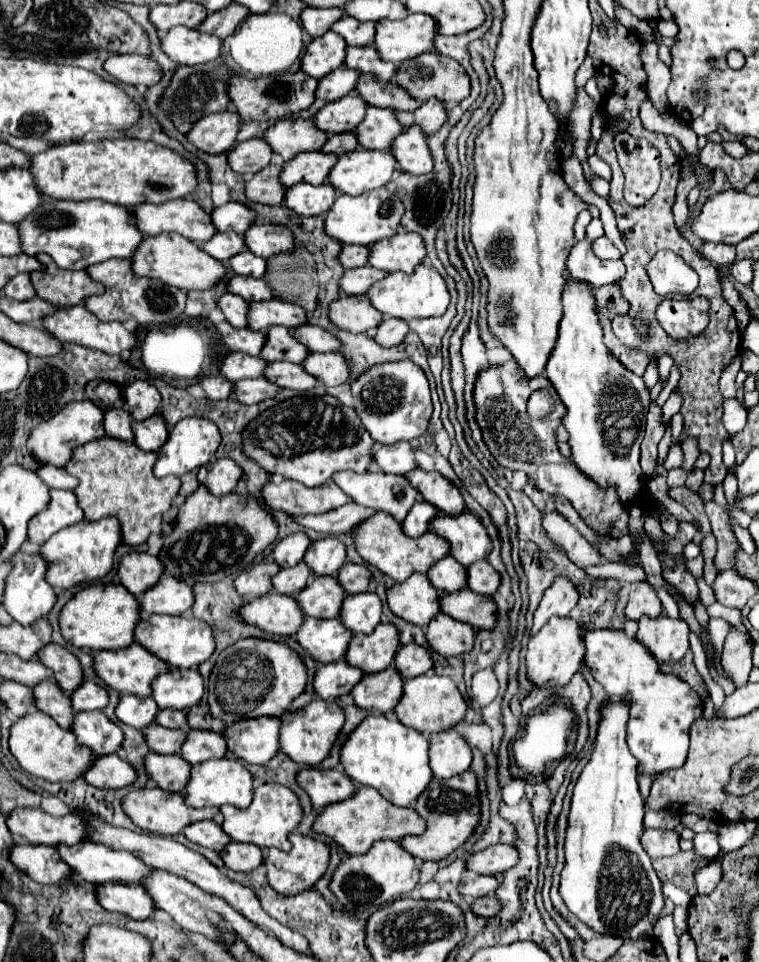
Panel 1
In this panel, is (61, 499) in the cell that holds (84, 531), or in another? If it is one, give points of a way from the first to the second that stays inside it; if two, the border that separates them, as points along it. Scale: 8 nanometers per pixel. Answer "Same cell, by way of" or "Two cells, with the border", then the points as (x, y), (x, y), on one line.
Two cells, with the border (39, 548), (56, 532), (68, 526), (78, 524), (78, 522), (85, 519)

